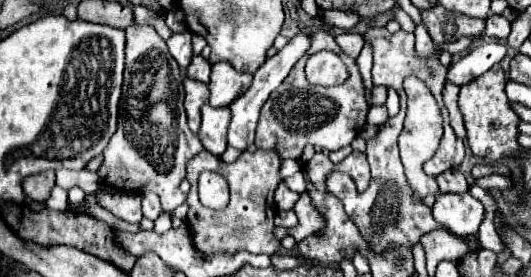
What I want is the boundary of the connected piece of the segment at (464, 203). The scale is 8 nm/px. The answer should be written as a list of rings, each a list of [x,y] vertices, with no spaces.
[[[438,194],[432,208],[434,218],[458,236],[476,234],[484,220],[484,206],[466,194]]]

